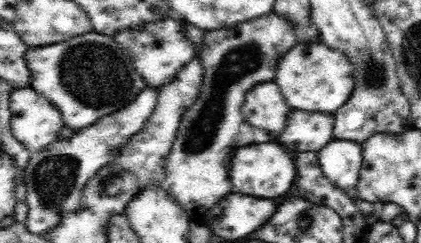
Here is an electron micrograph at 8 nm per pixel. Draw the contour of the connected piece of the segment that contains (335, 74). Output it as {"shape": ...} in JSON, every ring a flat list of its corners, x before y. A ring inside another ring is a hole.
{"shape":[[321,42,297,43,289,49,276,67,277,85,291,109,335,114,349,99,353,86,354,67,344,53]]}

